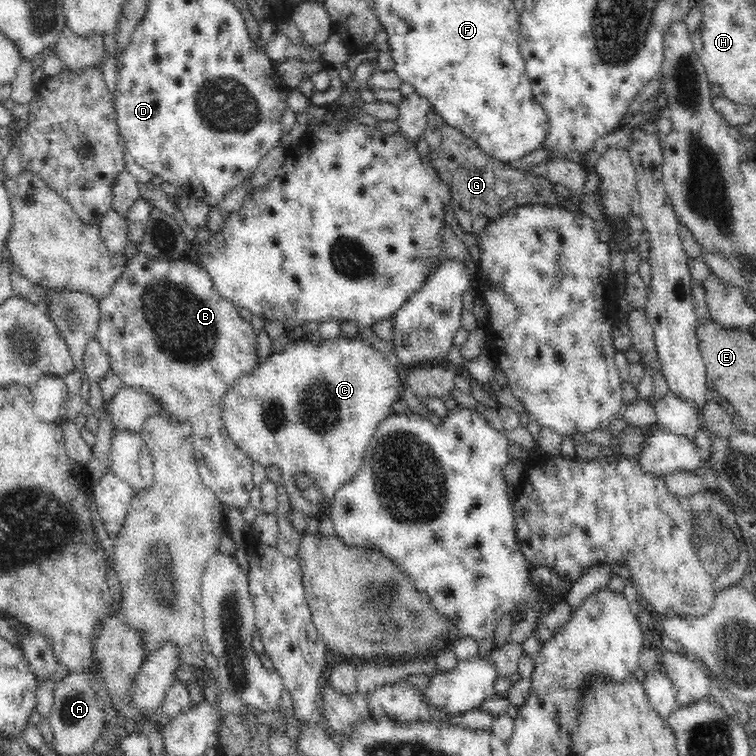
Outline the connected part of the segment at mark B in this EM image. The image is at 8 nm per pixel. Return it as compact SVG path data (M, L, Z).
M138 252L134 255L112 287L110 294L99 302L99 311L101 317L97 328L95 338L103 346L103 349L110 357L111 371L120 378L123 386L136 387L142 389L156 399L160 403L162 411L172 418L177 424L189 424L193 439L194 455L197 464L197 472L201 477L201 482L216 495L222 504L226 506L235 506L243 510L249 506L250 494L254 488L253 484L253 466L254 463L230 437L228 429L226 429L226 421L224 421L224 407L222 401L226 393L239 381L240 377L248 376L253 373L253 370L260 364L257 353L257 335L250 325L250 322L240 317L234 302L224 298L220 291L214 286L214 281L211 279L209 272L196 261L189 262L185 259L180 260L156 260L147 254Z

